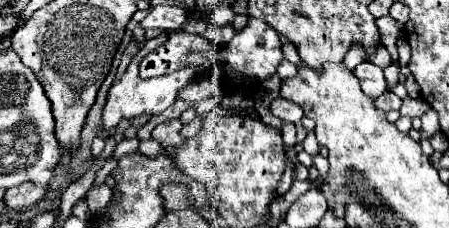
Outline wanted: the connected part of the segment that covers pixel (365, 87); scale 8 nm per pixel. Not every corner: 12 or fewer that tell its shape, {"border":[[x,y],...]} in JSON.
{"border":[[371,62],[355,66],[361,90],[377,98],[387,88],[383,68]]}

